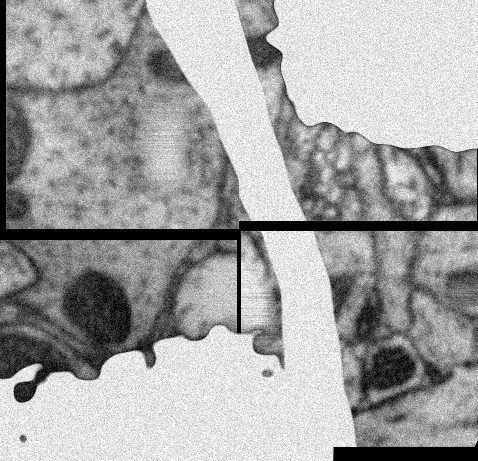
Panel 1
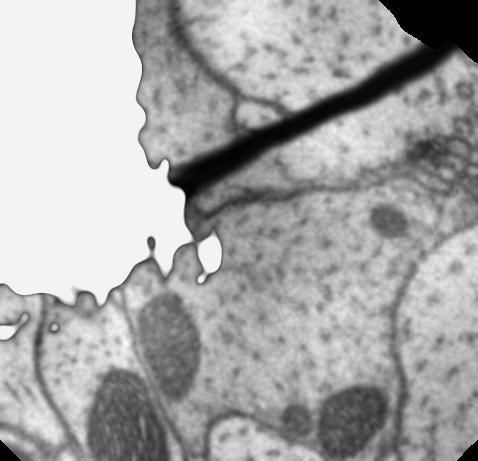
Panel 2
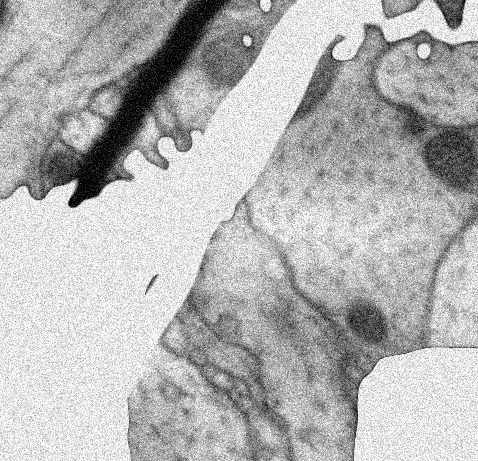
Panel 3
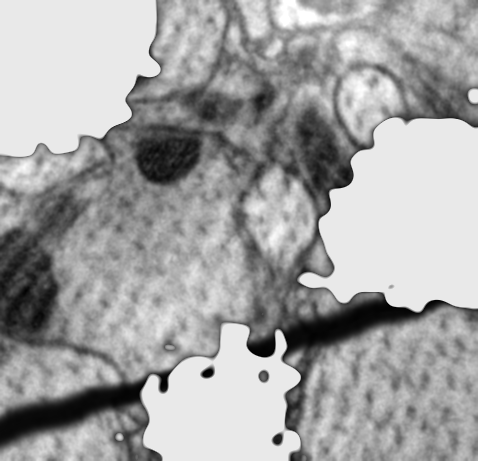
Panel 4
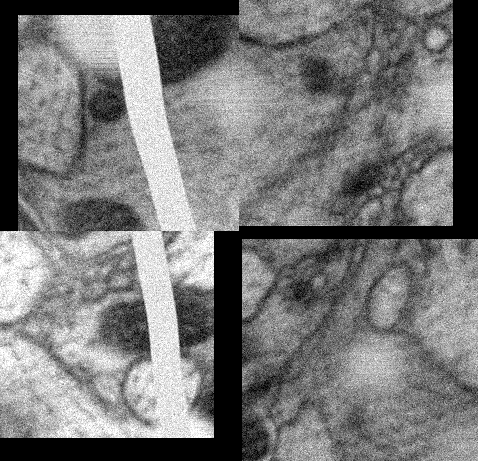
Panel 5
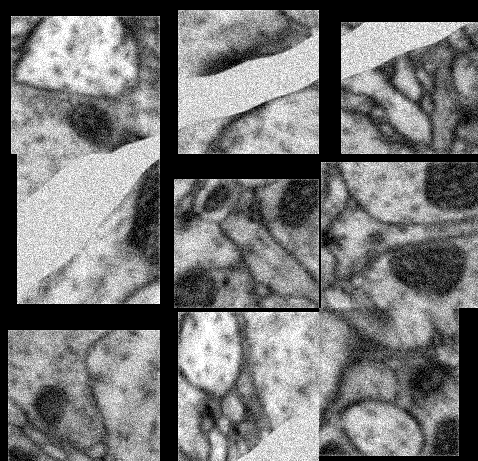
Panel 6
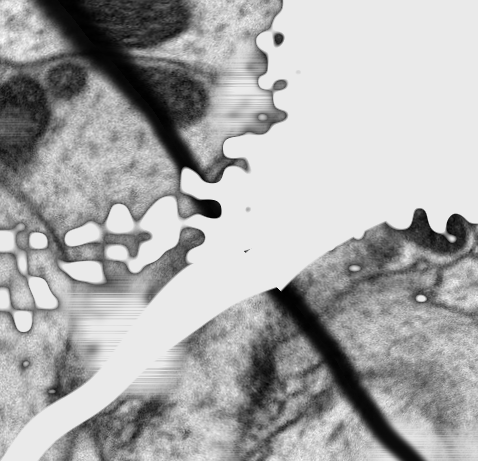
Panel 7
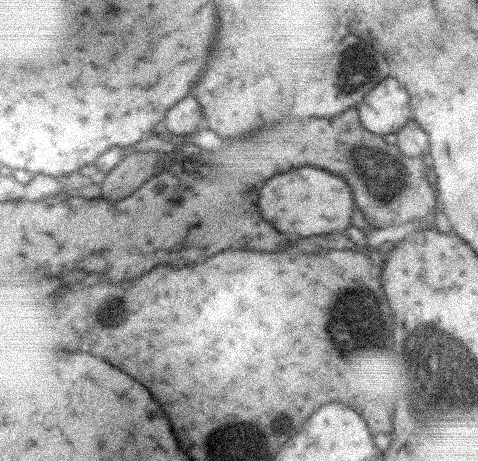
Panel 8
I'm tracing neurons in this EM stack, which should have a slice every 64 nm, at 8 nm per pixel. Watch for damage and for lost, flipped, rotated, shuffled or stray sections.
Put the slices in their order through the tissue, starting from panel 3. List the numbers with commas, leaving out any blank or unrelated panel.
3, 8, 2, 7, 5, 1, 6, 4

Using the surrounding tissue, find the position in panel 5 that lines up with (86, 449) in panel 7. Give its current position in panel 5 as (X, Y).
(400, 7)

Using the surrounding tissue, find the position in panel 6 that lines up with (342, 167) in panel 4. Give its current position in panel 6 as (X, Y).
(295, 191)

